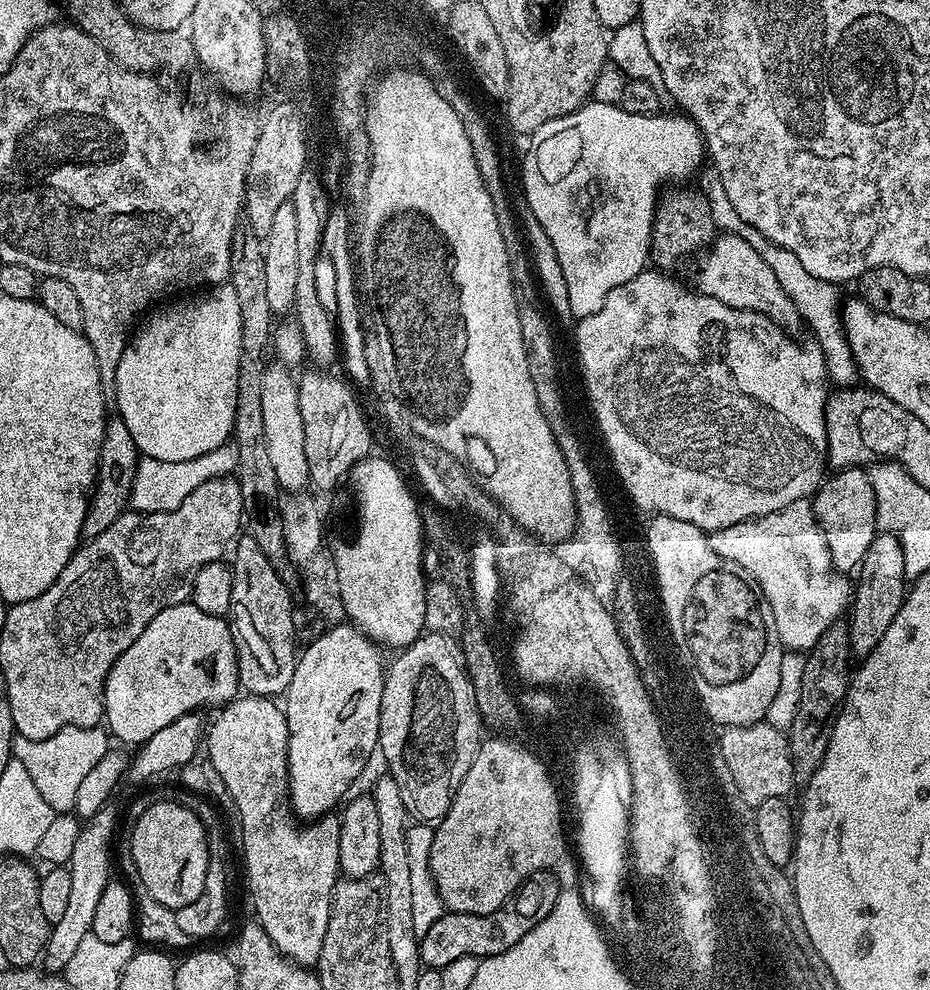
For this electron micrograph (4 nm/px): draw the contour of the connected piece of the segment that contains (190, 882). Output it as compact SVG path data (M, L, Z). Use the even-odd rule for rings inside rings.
M173 800L158 801L141 811L132 828L132 864L140 875L139 887L170 909L190 906L206 882L208 831L186 805Z

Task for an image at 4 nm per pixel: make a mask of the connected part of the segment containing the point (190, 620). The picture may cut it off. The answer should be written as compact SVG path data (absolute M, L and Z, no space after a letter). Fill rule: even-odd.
M191 602L170 606L159 612L138 634L134 646L114 662L104 683L104 719L107 731L124 744L145 744L162 726L170 726L180 716L195 713L203 704L223 706L237 695L240 688L241 661L236 661L238 640L229 621L222 616L206 614Z

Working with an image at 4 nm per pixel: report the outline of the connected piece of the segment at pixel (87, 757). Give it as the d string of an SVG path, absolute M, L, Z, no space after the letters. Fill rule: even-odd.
M64 727L48 739L32 740L15 735L12 740L13 759L22 763L33 779L38 794L42 796L53 812L71 813L77 797L79 783L94 770L94 766L109 752L109 735L101 728Z

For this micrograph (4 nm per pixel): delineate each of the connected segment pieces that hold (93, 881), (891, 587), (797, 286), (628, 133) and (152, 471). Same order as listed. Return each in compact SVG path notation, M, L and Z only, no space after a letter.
M107 804L100 808L97 814L87 817L80 827L74 843L68 869L71 874L71 884L68 905L61 921L52 925L47 945L42 957L43 969L53 974L61 973L73 957L80 941L91 933L94 913L102 892L110 882L110 844L116 828L116 812L113 805Z
M879 533L867 548L856 575L858 582L855 581L850 606L852 618L848 620L848 642L853 657L861 660L873 652L874 646L882 640L887 627L904 604L908 577L905 574L905 555L902 554L900 540L892 533Z
M747 227L742 235L758 251L762 260L766 262L766 266L773 271L775 278L781 283L782 290L786 291L786 296L794 302L801 321L810 324L810 328L814 332L812 333L813 337L823 350L824 365L826 366L829 383L836 388L853 387L859 381L860 375L848 339L845 338L844 334L842 314L839 310L842 298L842 295L839 294L839 287L828 280L815 278L798 262L798 258L790 250L770 243L768 239L753 228Z
M585 102L581 108L566 114L562 118L554 118L542 126L538 126L536 132L531 133L528 144L528 153L524 156L524 196L526 205L533 211L535 218L541 223L542 230L550 243L554 246L554 253L558 256L558 263L562 266L563 277L566 278L567 293L569 294L570 310L573 317L583 318L602 310L602 302L606 302L606 294L634 278L638 273L645 271L650 260L650 249L652 247L652 223L656 217L656 206L658 197L661 195L663 186L671 185L673 182L684 182L687 176L696 172L700 163L705 163L706 149L704 138L700 135L696 123L683 114L676 116L664 116L665 114L653 114L643 116L642 114L630 114L621 108L619 103L599 104L597 102Z
M234 442L218 446L210 450L210 454L190 458L190 462L158 462L142 458L134 474L131 507L138 512L169 512L182 506L186 494L194 494L202 482L231 477L237 466L238 446Z

